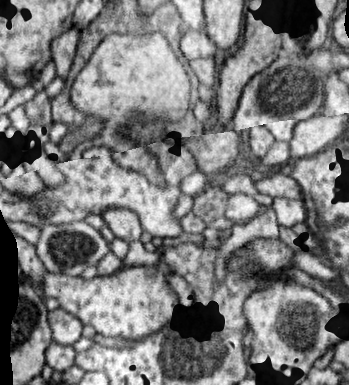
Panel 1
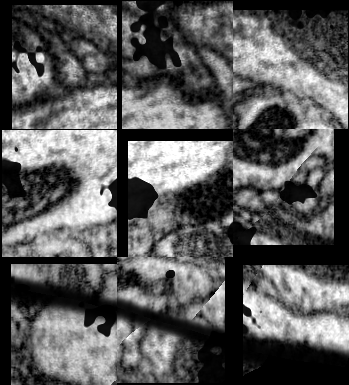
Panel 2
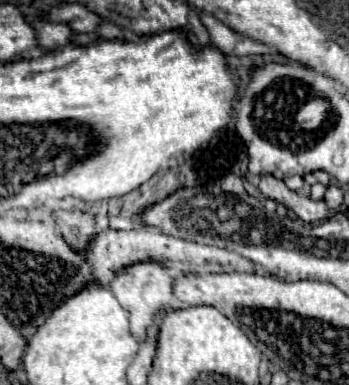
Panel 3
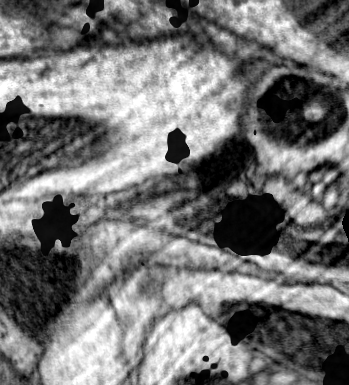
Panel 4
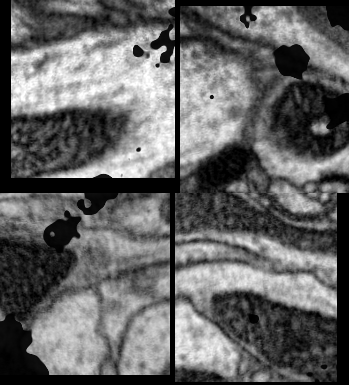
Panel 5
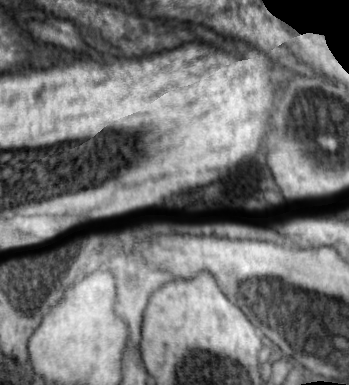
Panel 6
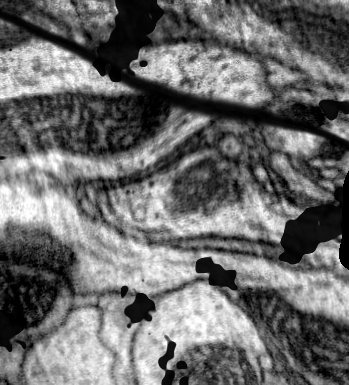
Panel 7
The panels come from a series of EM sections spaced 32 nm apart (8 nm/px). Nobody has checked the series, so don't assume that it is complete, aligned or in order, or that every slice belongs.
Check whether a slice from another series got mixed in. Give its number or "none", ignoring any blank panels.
1

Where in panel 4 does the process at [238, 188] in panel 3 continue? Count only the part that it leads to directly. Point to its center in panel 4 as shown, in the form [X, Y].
[239, 190]

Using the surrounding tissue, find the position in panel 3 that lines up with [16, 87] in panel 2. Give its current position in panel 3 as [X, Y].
[3, 52]

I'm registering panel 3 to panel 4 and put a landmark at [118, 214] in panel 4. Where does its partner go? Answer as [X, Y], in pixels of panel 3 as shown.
[119, 222]

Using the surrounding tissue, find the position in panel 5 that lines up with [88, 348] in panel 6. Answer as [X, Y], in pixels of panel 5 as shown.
[73, 358]

